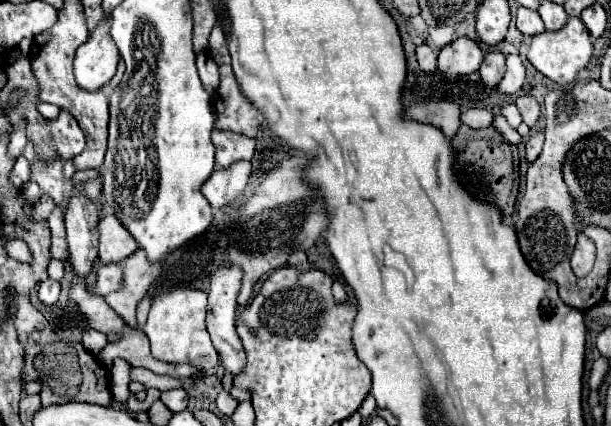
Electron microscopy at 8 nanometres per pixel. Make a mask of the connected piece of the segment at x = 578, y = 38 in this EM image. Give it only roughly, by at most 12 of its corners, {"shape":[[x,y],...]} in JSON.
{"shape":[[579,18],[531,38],[527,60],[569,86],[587,68],[593,38]]}

